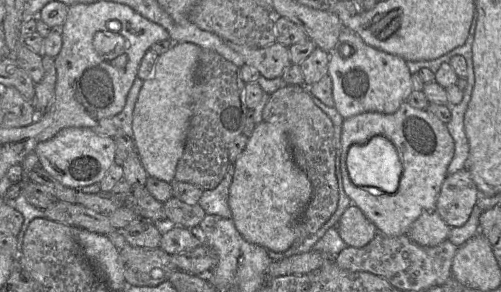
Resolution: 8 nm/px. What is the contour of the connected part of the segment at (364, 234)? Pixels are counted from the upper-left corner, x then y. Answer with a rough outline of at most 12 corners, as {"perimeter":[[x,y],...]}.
{"perimeter":[[354,204],[337,227],[346,245],[367,245],[378,232]]}

